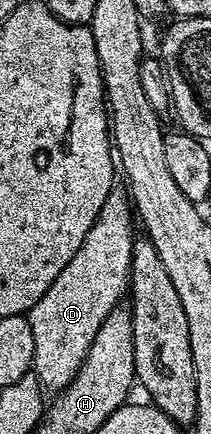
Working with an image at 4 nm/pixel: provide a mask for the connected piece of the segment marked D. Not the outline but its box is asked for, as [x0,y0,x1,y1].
[28,189,136,391]

